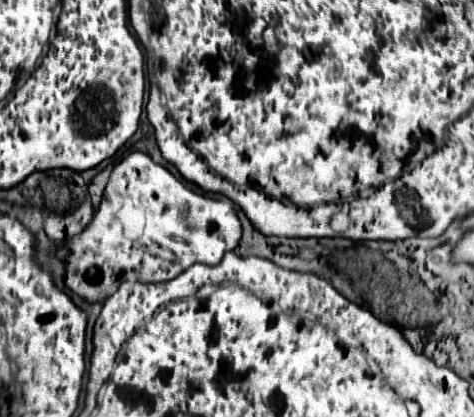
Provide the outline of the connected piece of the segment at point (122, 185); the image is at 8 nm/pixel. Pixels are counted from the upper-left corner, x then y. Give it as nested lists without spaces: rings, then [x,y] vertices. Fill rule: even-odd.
[[[133,151],[113,167],[101,205],[87,229],[63,243],[63,247],[67,247],[67,255],[63,257],[65,287],[87,303],[103,303],[121,281],[133,281],[133,277],[143,283],[171,281],[195,263],[215,265],[223,259],[225,251],[233,251],[239,245],[239,239],[241,223],[231,201],[209,199],[191,191],[165,167],[153,163],[147,153]]]

